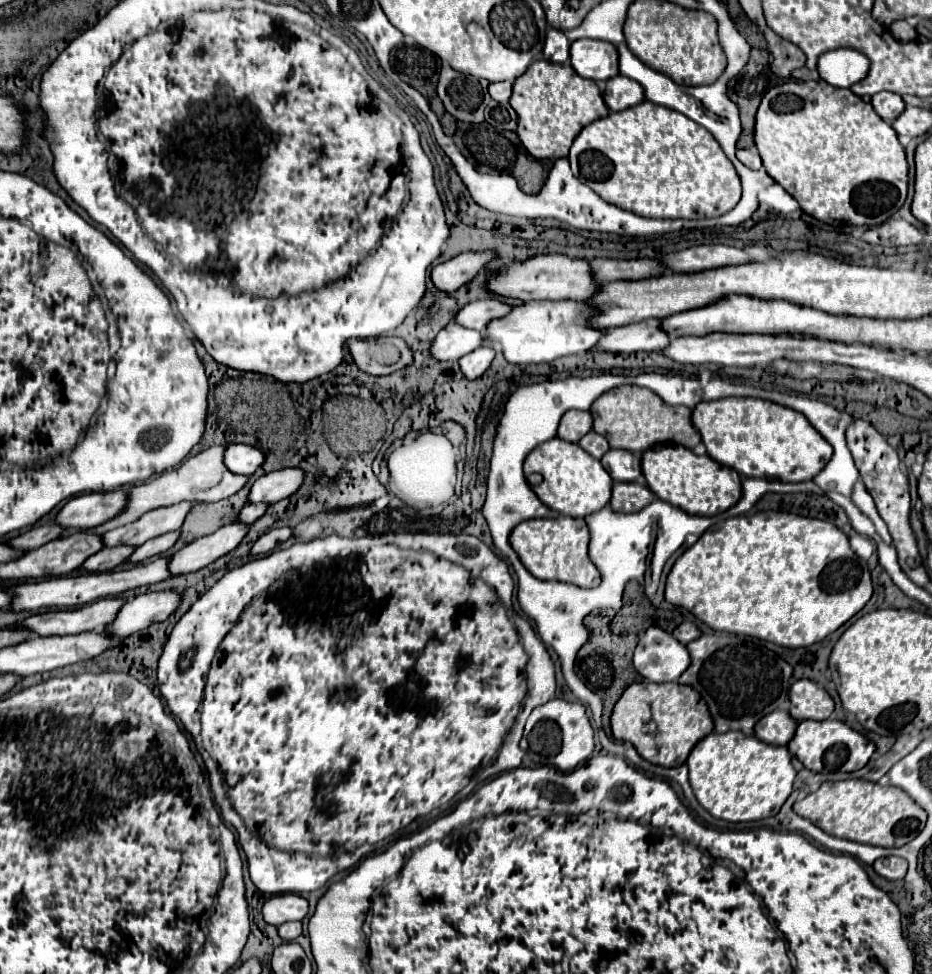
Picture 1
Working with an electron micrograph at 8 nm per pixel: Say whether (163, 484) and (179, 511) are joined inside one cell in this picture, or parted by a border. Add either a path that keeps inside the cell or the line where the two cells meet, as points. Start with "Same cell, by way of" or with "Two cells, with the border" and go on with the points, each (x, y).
Two cells, with the border (103, 534), (114, 530), (116, 527), (133, 523), (148, 511), (153, 511), (158, 509), (158, 507), (167, 507), (187, 500), (199, 502)

